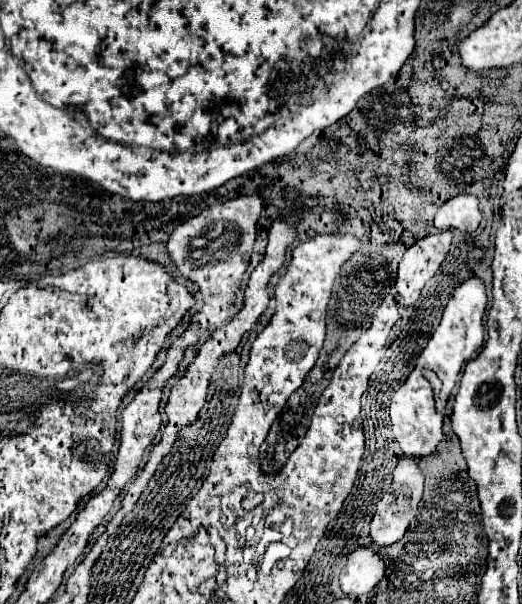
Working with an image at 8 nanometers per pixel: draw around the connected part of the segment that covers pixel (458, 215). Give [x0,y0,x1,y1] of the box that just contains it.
[435,194,481,232]

